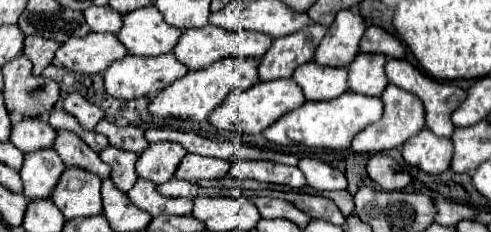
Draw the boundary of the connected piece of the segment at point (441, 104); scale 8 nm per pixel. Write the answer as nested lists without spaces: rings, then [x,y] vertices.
[[[387,60],[385,64],[385,72],[387,72],[387,78],[389,82],[393,82],[395,86],[407,90],[407,92],[413,92],[415,96],[419,96],[425,104],[425,118],[427,118],[427,128],[431,132],[435,132],[437,136],[445,136],[449,138],[455,130],[455,126],[451,124],[451,114],[453,110],[467,98],[467,92],[455,84],[443,84],[443,82],[437,82],[433,80],[431,76],[427,76],[423,70],[415,68],[411,62],[407,60]]]

